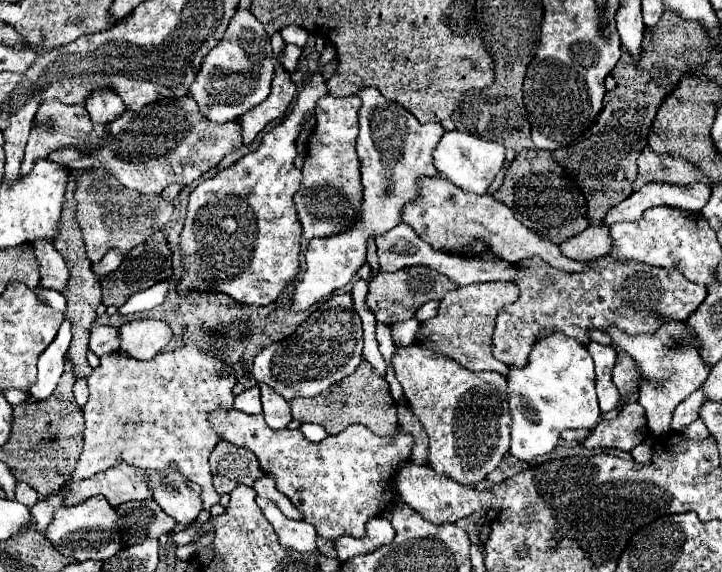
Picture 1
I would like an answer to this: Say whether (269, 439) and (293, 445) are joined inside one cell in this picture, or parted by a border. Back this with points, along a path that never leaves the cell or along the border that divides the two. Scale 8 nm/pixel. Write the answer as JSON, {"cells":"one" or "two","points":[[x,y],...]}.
{"cells":"one","points":[[281,444]]}

